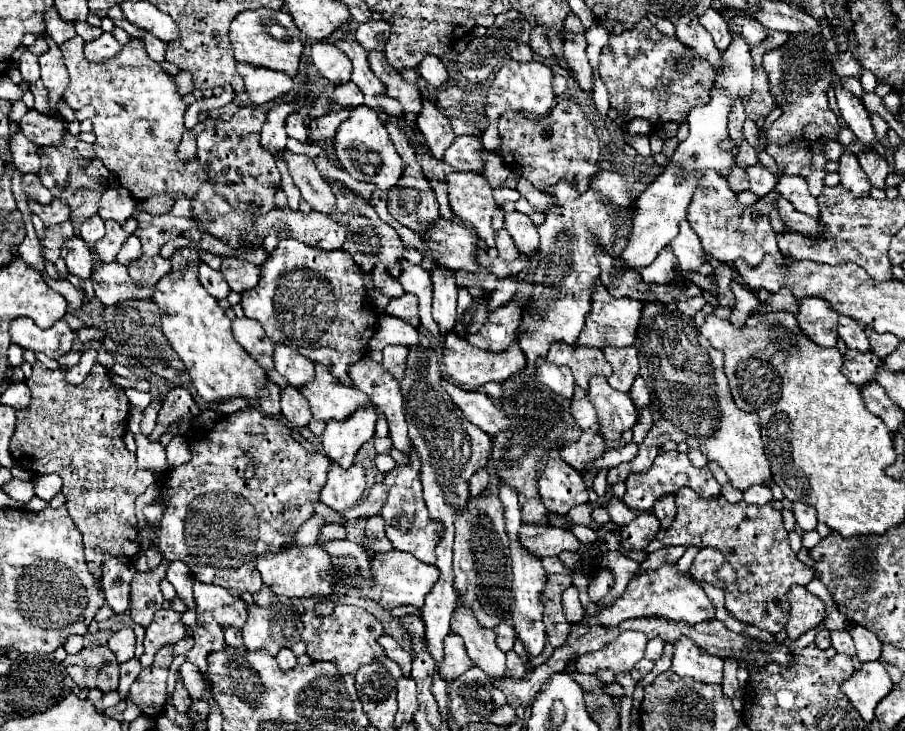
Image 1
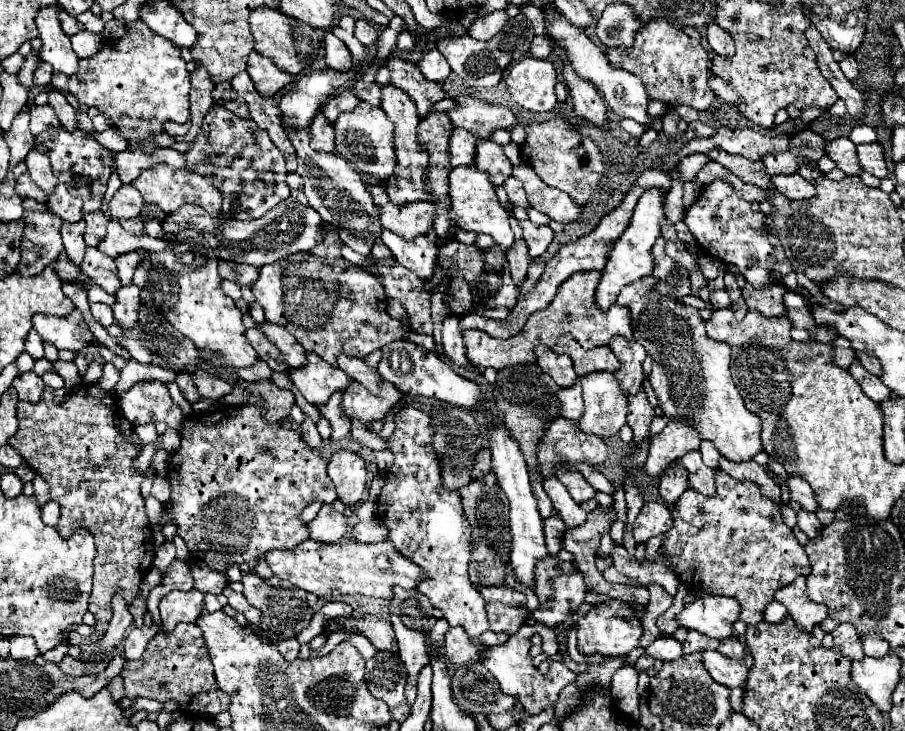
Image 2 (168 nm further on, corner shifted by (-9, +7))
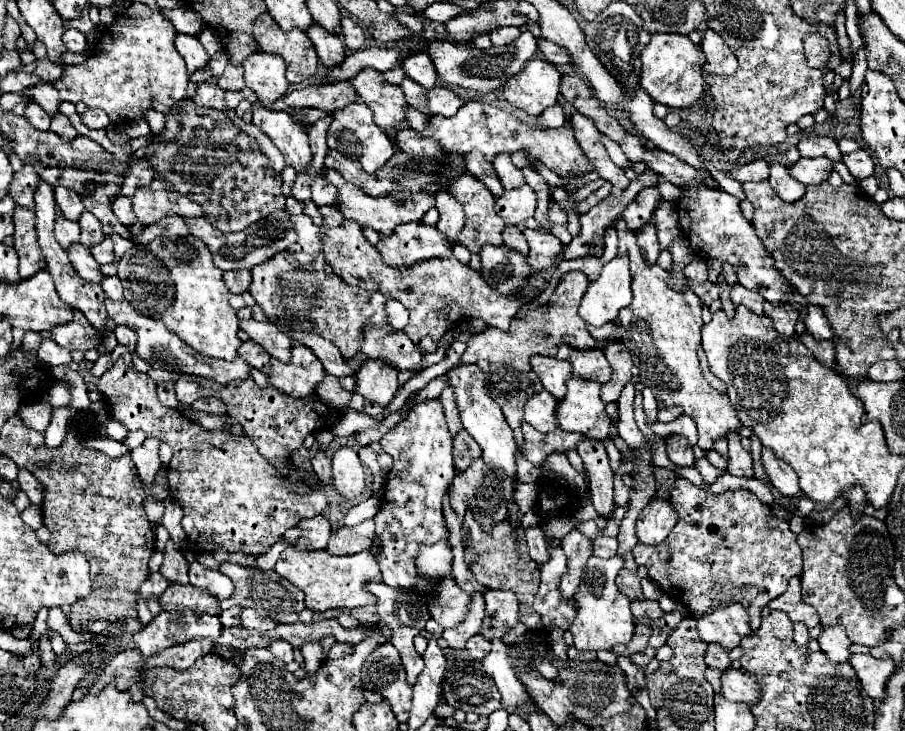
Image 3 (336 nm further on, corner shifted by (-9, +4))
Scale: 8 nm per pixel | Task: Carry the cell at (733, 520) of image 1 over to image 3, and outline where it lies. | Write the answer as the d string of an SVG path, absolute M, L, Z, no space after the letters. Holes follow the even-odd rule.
M677 477L669 501L679 513L677 527L659 545L637 543L633 553L637 565L645 565L649 571L649 579L659 585L663 593L685 605L691 617L697 619L699 615L705 615L707 611L723 603L741 603L751 617L751 629L757 631L761 625L761 609L787 589L791 577L801 575L803 571L801 547L797 545L795 535L789 531L789 523L785 519L779 519L769 505L761 503L747 489L711 495L695 487L685 477Z

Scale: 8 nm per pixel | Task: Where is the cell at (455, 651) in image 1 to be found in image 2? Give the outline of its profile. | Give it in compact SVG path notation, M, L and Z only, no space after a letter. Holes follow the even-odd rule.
M457 626L449 628L445 634L445 656L449 662L463 666L479 660L479 648L471 642L467 632L461 626Z

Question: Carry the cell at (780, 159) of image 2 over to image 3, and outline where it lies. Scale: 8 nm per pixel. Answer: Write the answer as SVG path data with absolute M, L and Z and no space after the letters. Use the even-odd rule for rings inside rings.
M817 157L817 159L799 159L791 169L789 173L801 181L803 185L819 185L823 181L827 181L827 175L833 171L833 165L831 159L823 159L823 157Z

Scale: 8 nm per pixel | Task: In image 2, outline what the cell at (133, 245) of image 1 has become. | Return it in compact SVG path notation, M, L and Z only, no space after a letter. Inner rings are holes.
M139 250L139 252L127 252L123 256L117 256L115 262L117 262L117 268L119 268L119 278L121 278L121 286L127 286L133 278L133 272L137 270L137 266L143 262L143 256L145 256L145 250Z

